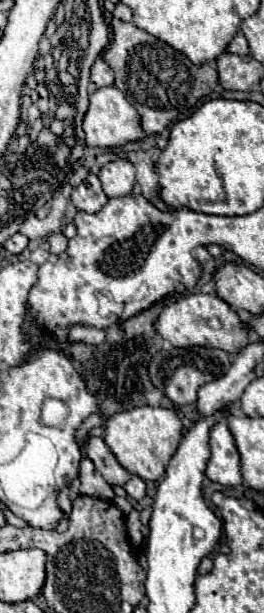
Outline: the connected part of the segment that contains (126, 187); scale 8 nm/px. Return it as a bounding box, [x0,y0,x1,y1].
[98,160,136,198]

